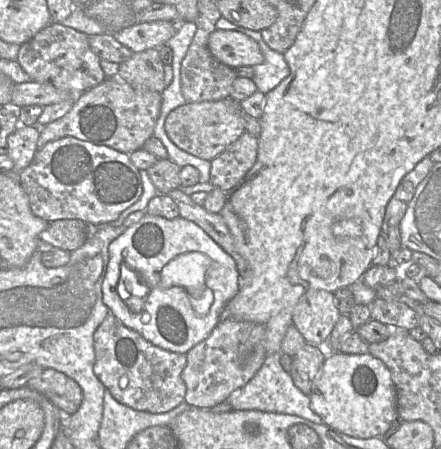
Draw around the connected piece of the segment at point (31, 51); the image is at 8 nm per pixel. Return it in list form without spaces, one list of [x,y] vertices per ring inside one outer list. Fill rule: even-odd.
[[[51,22],[32,39],[20,45],[17,61],[23,70],[39,83],[49,83],[56,88],[79,96],[106,79],[100,58],[91,50],[88,35],[61,23]]]

